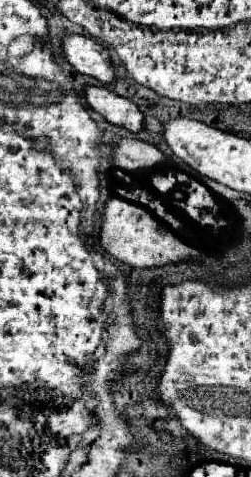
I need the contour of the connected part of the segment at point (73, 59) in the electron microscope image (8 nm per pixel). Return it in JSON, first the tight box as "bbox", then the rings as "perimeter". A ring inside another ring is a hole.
{"bbox":[62,33,114,83],"perimeter":[[[66,33],[62,37],[62,53],[66,61],[82,75],[96,77],[98,81],[112,83],[114,69],[110,63],[108,49],[92,37],[84,37],[78,33]]]}

